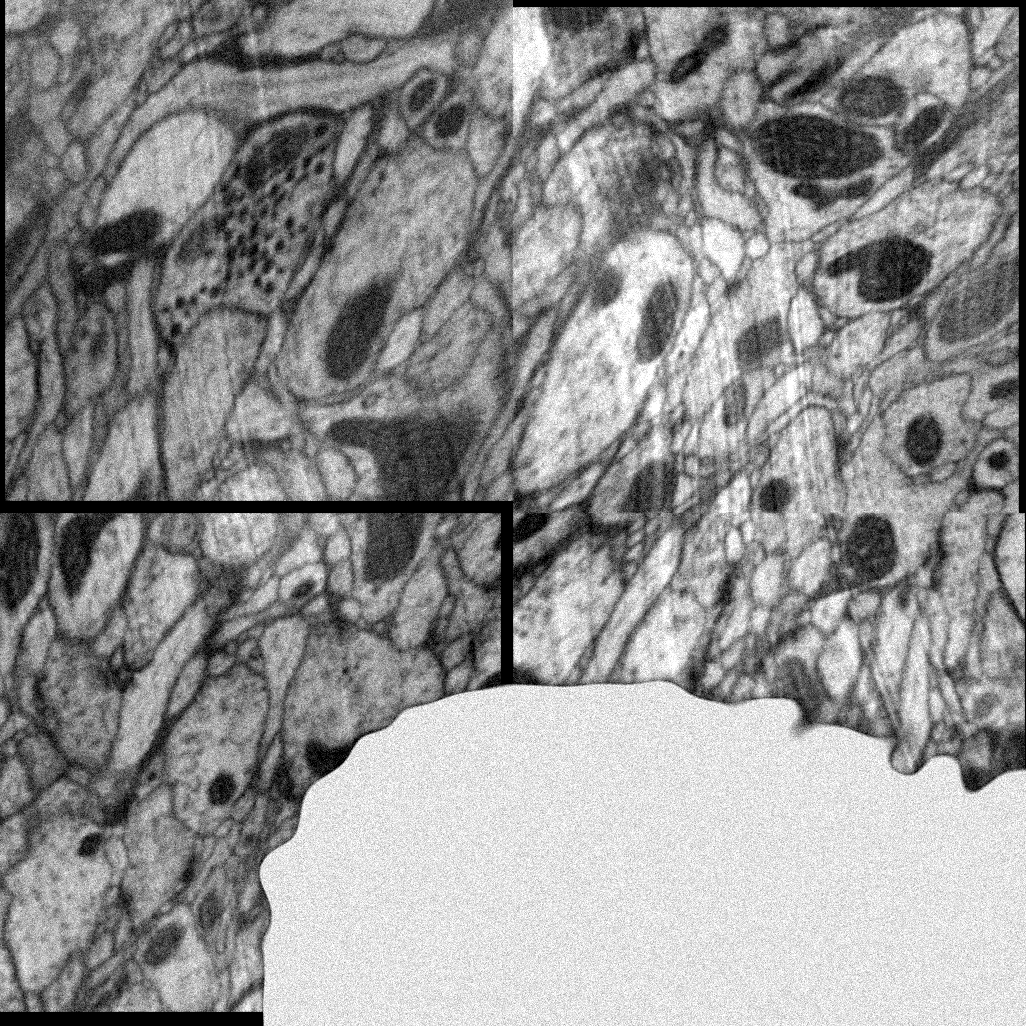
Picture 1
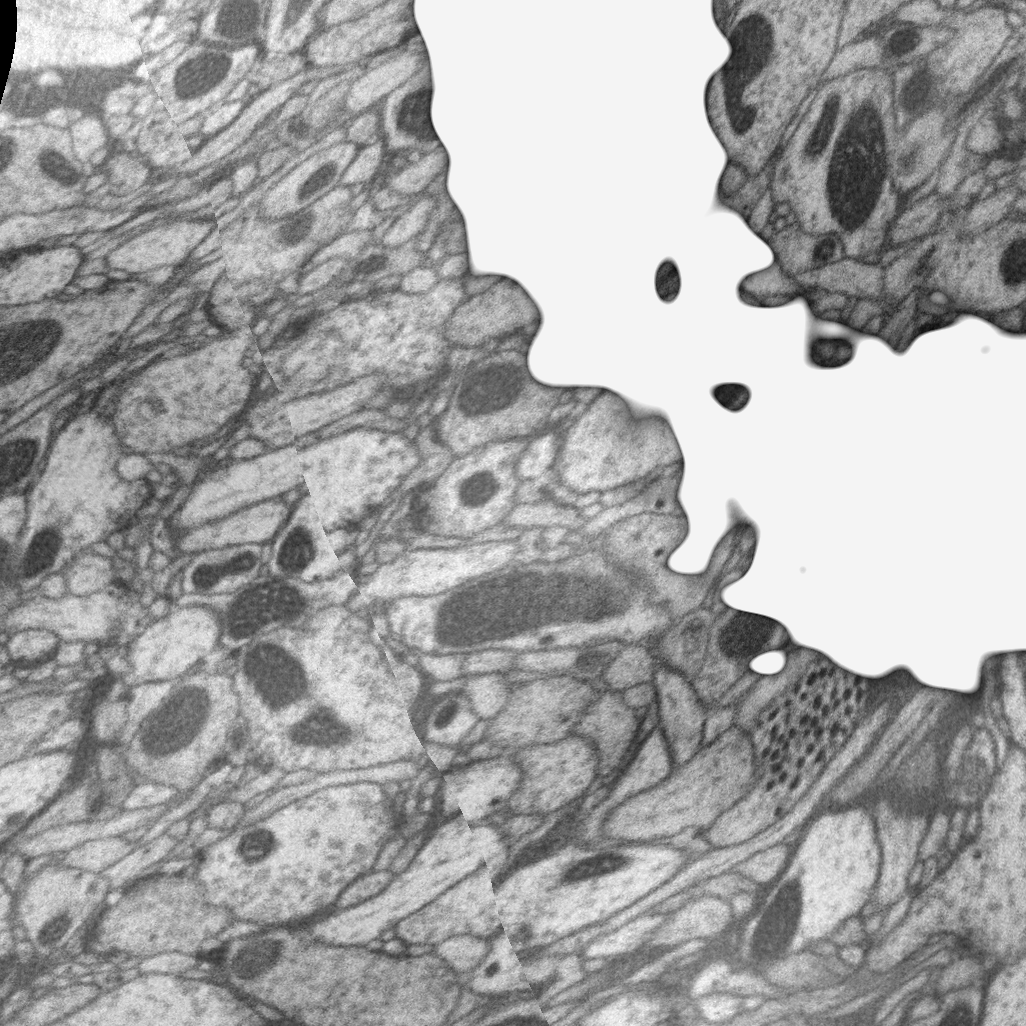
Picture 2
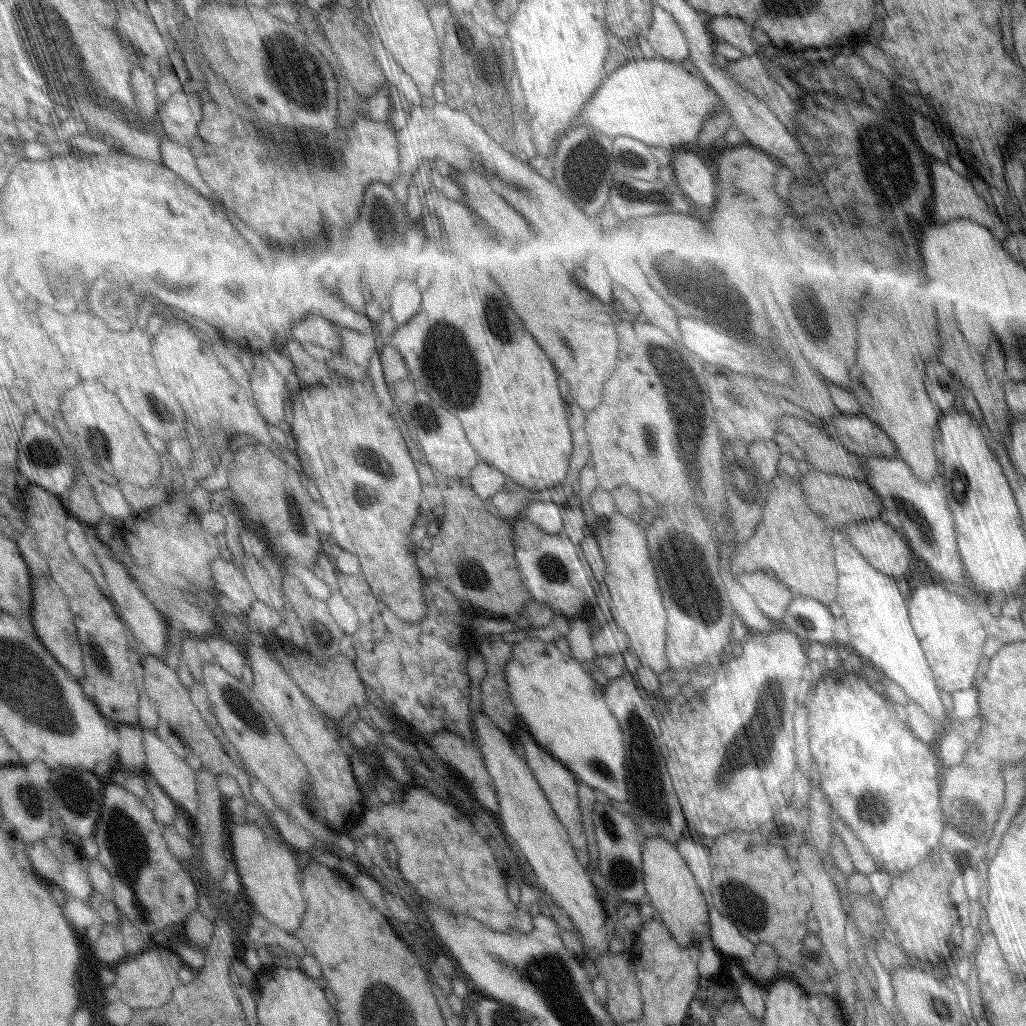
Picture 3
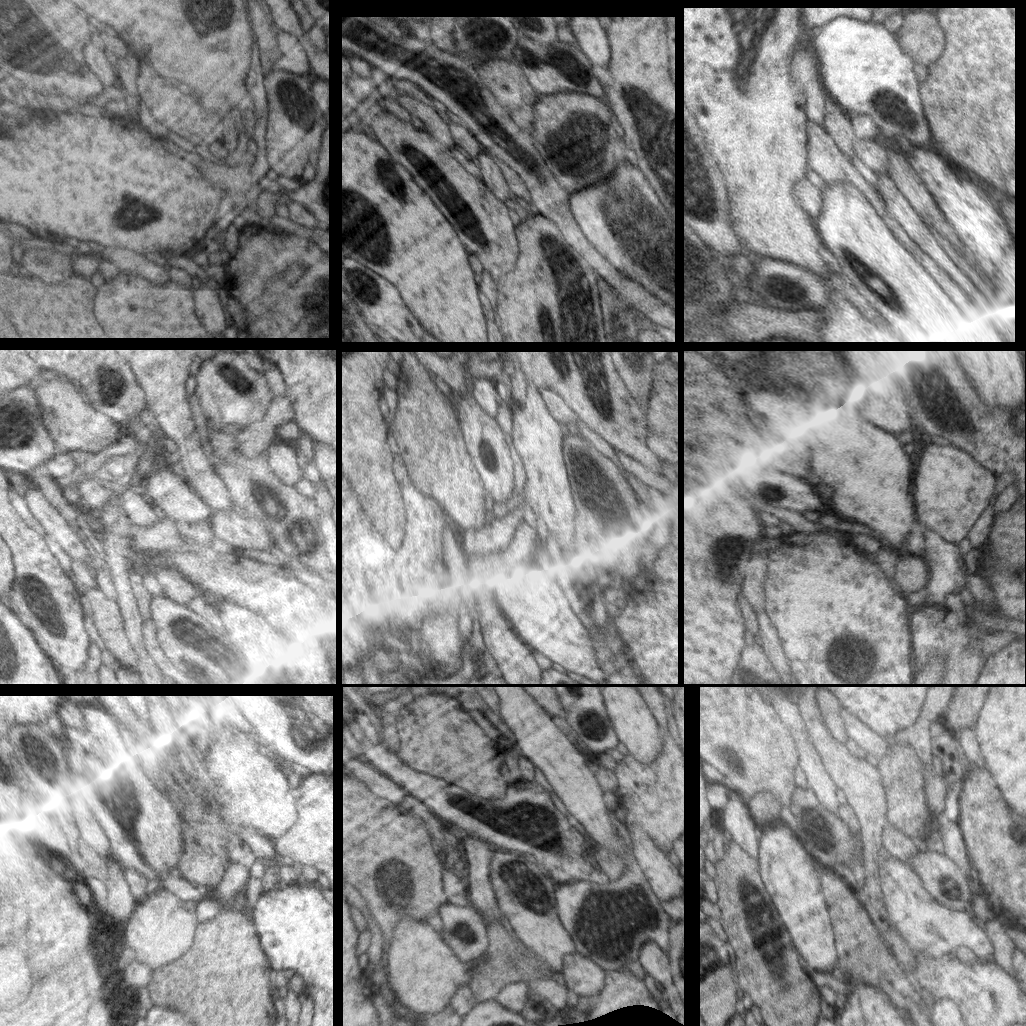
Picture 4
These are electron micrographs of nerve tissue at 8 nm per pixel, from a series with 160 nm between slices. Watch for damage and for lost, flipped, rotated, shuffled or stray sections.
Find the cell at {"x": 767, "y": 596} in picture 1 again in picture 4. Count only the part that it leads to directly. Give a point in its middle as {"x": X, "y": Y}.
{"x": 156, "y": 321}

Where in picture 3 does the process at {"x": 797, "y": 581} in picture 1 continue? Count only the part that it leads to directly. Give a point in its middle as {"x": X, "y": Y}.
{"x": 230, "y": 580}

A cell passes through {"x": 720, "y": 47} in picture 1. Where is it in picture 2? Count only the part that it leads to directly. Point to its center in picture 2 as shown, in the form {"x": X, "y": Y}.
{"x": 995, "y": 273}

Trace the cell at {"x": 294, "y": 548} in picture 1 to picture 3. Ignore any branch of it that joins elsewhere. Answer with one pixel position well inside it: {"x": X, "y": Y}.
{"x": 773, "y": 597}

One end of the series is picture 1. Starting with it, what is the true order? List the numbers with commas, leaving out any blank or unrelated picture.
1, 2, 3, 4

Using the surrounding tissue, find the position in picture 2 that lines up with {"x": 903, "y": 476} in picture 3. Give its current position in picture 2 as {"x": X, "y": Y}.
{"x": 639, "y": 803}

